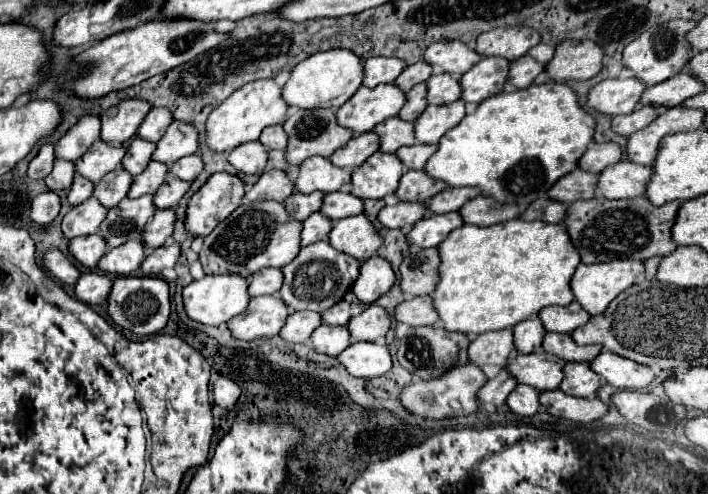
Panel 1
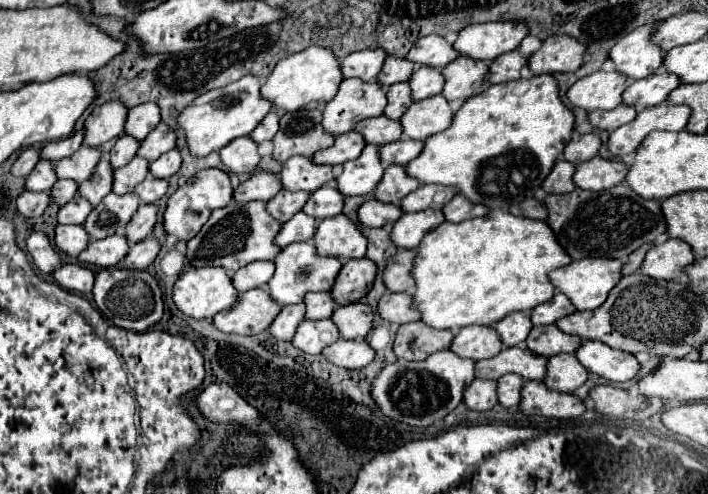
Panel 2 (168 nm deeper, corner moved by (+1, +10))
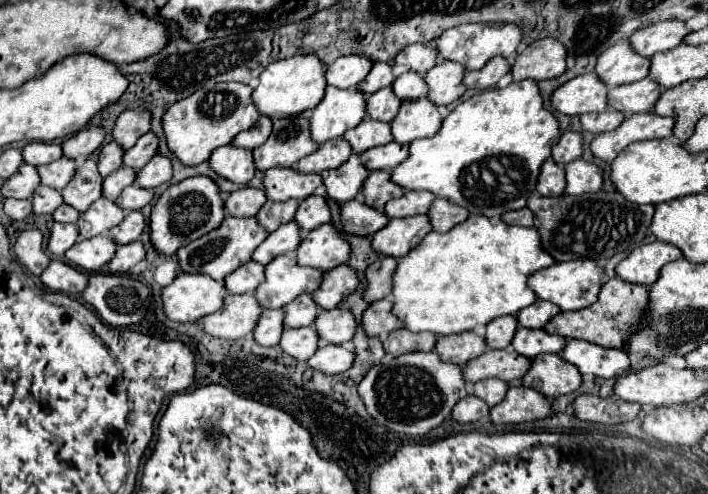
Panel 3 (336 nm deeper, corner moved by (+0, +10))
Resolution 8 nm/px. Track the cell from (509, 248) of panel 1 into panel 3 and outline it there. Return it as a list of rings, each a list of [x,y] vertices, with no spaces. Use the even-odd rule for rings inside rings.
[[[470,215],[448,233],[428,233],[424,241],[408,253],[408,257],[400,259],[392,289],[394,311],[414,333],[432,331],[436,335],[450,335],[472,331],[476,325],[486,325],[502,315],[516,315],[520,309],[532,305],[536,301],[536,293],[528,287],[528,277],[554,263],[552,255],[540,243],[536,227],[506,225],[502,219]]]

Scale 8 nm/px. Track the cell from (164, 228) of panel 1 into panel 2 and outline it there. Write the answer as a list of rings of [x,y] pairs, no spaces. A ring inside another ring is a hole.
[[[139,205],[139,209],[135,211],[135,217],[131,217],[131,221],[125,225],[127,241],[131,245],[143,241],[151,233],[155,221],[157,221],[157,207],[155,205]]]

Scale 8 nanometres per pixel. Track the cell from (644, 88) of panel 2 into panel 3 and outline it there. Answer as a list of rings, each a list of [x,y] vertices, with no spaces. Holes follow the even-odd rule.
[[[650,77],[630,83],[630,85],[620,85],[608,91],[608,107],[622,111],[622,113],[646,113],[650,111],[656,101],[660,99],[662,89],[656,81]]]

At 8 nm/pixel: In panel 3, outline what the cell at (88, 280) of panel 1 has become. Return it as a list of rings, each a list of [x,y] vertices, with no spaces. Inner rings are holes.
[[[58,259],[48,265],[40,279],[52,291],[62,291],[66,295],[80,295],[88,285],[88,277],[84,273]]]

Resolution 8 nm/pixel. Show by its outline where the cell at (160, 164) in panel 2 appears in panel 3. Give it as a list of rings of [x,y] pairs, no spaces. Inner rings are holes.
[[[156,155],[152,157],[152,161],[148,161],[136,175],[136,183],[144,189],[154,189],[162,183],[168,183],[172,179],[172,163],[168,157],[164,155]]]

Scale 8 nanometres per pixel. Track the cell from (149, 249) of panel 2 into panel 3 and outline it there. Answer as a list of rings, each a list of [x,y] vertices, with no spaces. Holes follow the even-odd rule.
[[[132,241],[124,247],[118,247],[114,259],[108,263],[108,269],[110,269],[110,273],[122,275],[122,273],[128,273],[136,263],[140,263],[144,259],[146,259],[144,245],[140,241]]]

